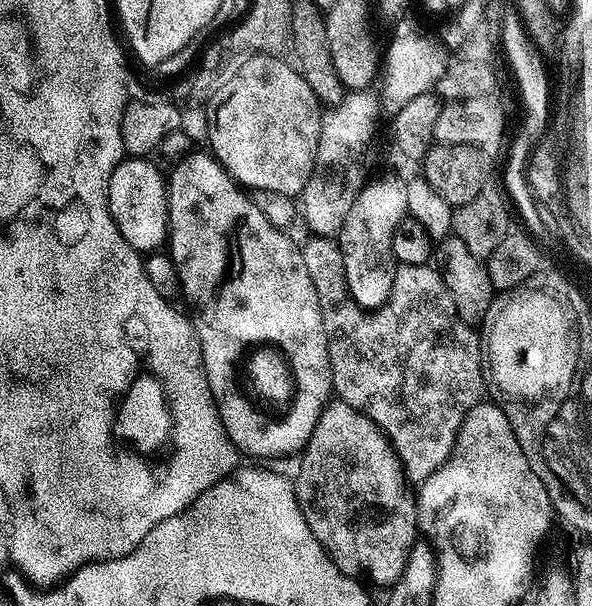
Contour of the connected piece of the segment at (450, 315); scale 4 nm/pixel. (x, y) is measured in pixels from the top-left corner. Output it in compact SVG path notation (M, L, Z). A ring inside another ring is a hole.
M331 242L327 248L327 252L331 255L331 268L335 271L335 292L339 297L336 300L320 299L319 309L321 310L321 322L325 326L325 334L327 335L327 349L329 350L329 366L331 367L331 386L334 395L345 401L349 406L353 406L359 412L365 415L377 427L387 435L387 439L391 442L391 447L395 449L395 453L399 456L399 461L403 463L403 474L408 481L421 482L433 473L451 456L451 447L455 444L455 433L463 421L463 415L473 405L480 403L484 399L483 396L483 380L485 384L485 356L481 351L481 336L472 325L466 324L460 318L453 306L453 298L449 294L449 290L445 286L443 277L430 263L426 264L399 264L395 270L395 277L391 286L389 298L379 308L370 310L361 307L356 300L351 299L349 290L347 289L347 279L343 273L343 255L339 253L338 243Z

